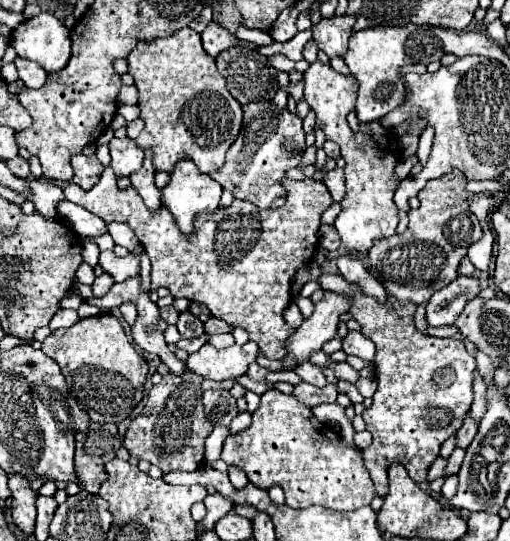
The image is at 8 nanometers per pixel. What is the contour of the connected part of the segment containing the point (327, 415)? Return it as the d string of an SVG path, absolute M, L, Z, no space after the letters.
M321 404L315 406L312 409L312 413L321 421L322 423L336 422L340 425L341 430L344 430L344 436L341 436L344 443L347 445L357 448L353 441L354 429L350 420L345 415L345 410L338 404Z

